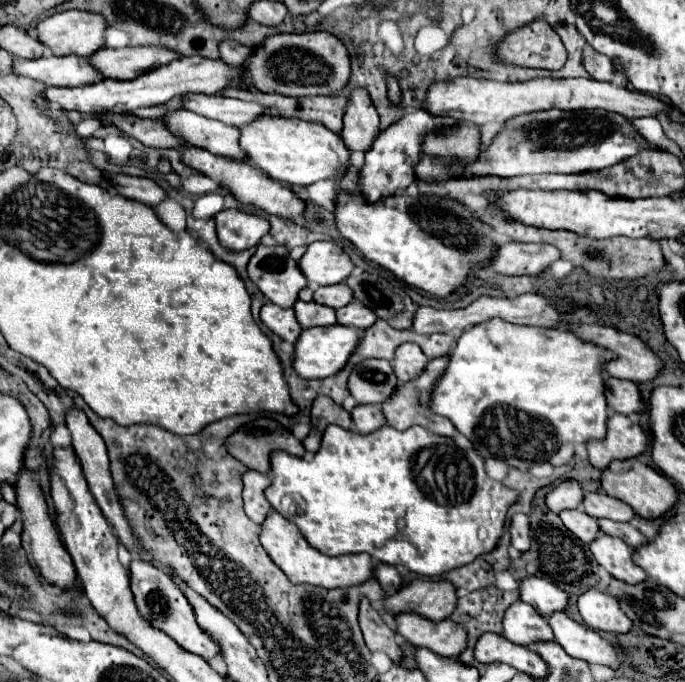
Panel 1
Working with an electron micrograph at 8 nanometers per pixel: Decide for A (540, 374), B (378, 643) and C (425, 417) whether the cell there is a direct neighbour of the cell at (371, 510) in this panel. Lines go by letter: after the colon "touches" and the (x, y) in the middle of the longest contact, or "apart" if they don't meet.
A: touches (478, 453)
B: apart
C: touches (422, 427)

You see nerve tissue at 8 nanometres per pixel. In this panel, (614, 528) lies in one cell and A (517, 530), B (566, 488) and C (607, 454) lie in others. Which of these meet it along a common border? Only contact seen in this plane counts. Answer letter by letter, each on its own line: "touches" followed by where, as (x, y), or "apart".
A: apart
B: apart
C: apart

